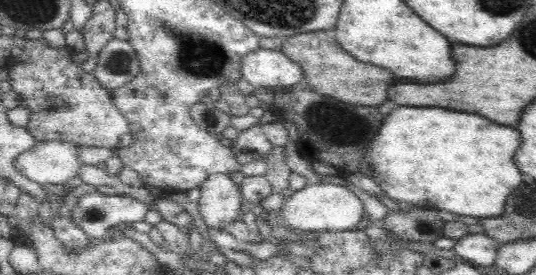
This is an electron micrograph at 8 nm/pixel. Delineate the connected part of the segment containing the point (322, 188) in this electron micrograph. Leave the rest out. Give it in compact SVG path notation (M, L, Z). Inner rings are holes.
M319 182L307 184L291 198L287 198L279 213L274 216L274 222L286 225L289 229L298 229L298 231L343 232L363 226L364 213L361 198L355 196L347 186Z

